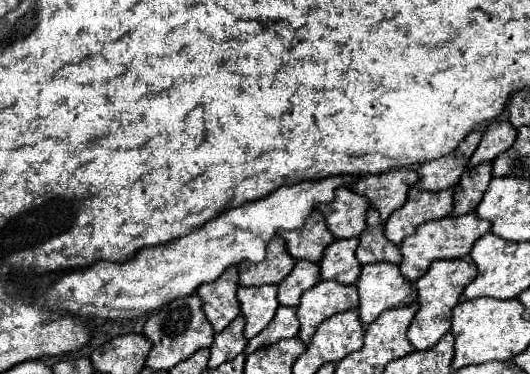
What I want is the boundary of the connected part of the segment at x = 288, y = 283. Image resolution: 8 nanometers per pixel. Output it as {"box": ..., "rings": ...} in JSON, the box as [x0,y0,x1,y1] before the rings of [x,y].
{"box":[277,261,319,305],"rings":[[[297,261],[293,271],[277,285],[279,305],[299,305],[301,295],[319,281],[319,265],[311,261]]]}

